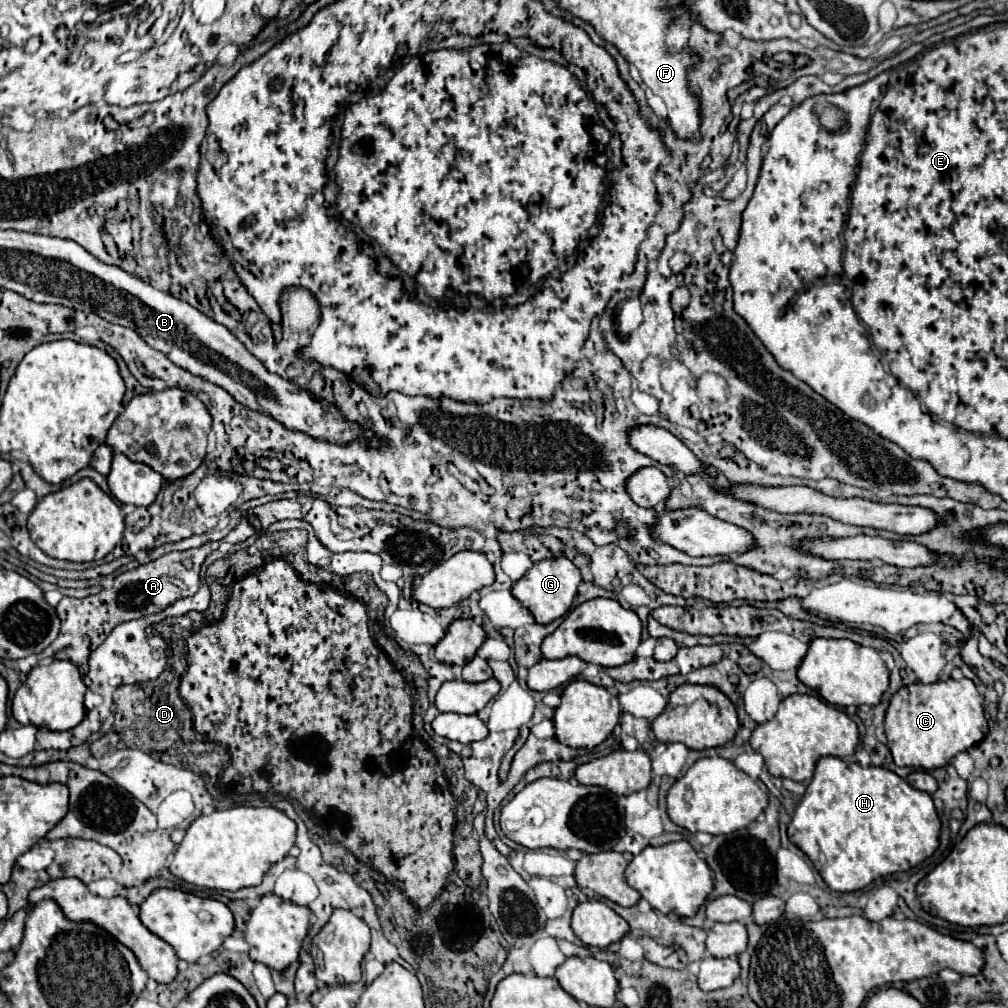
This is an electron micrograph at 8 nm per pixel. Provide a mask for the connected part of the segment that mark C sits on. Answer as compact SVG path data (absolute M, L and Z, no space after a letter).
M947 679L931 685L913 683L901 687L889 703L885 713L887 747L893 753L893 761L903 767L937 769L945 767L957 753L977 745L989 731L983 715L983 697L979 695L971 679Z

